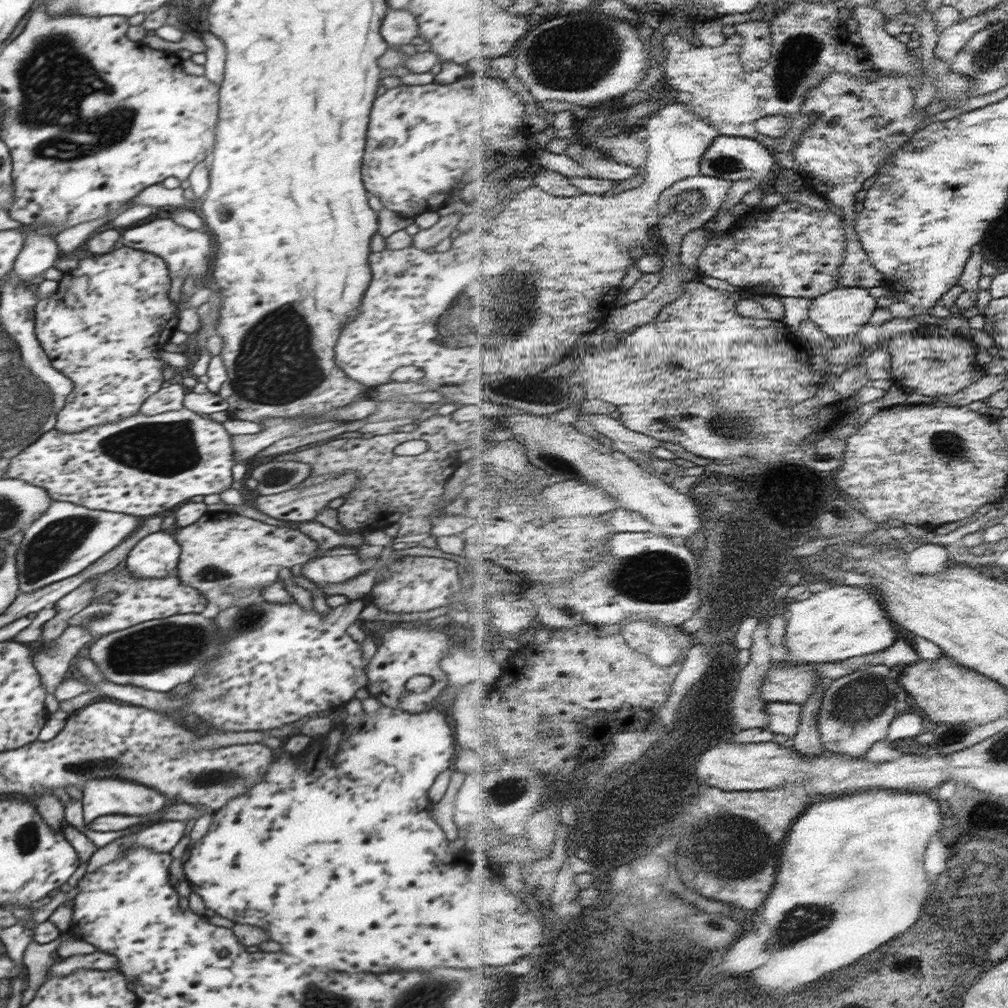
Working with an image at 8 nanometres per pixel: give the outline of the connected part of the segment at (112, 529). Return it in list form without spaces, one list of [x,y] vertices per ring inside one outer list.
[[[51,499],[50,508],[25,532],[15,554],[19,590],[29,593],[70,578],[101,559],[138,530],[144,518],[119,512],[96,511]]]

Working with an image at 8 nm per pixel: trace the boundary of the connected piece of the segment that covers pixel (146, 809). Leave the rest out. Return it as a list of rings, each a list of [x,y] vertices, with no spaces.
[[[95,778],[83,786],[83,818],[85,824],[106,814],[127,814],[128,816],[153,816],[160,812],[168,802],[167,798],[154,788],[119,778]]]

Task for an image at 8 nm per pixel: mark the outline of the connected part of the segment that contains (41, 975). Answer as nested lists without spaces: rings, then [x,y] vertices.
[[[58,938],[51,943],[38,945],[34,940],[26,947],[23,954],[23,966],[29,970],[29,984],[22,994],[22,1004],[24,1006],[34,998],[34,992],[38,992],[38,986],[45,982],[49,968],[55,963],[56,952],[62,939]]]

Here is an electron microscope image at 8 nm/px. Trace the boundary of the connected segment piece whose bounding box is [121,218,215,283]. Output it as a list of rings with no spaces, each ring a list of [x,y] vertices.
[[[160,218],[160,220],[148,222],[148,224],[142,224],[136,228],[122,229],[122,232],[124,232],[121,240],[122,246],[150,252],[150,254],[156,254],[162,260],[166,260],[171,280],[192,276],[196,282],[200,282],[200,280],[207,282],[206,278],[209,278],[208,274],[210,274],[210,264],[214,259],[215,248],[212,236],[204,234],[204,230],[196,232],[196,230],[176,224],[172,219]]]

